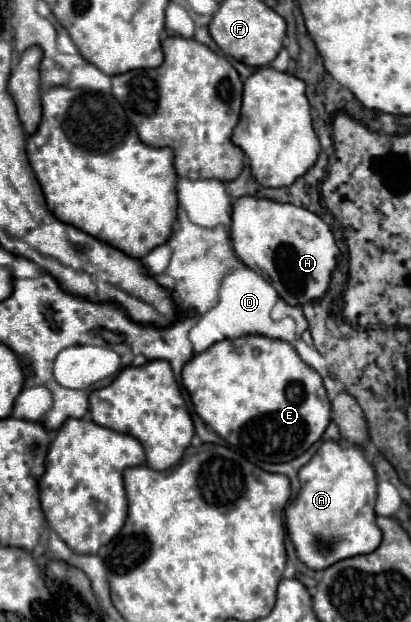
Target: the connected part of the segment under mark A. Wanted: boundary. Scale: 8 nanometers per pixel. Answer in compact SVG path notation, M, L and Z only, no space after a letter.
M322 442L312 460L302 466L298 478L302 490L286 508L286 530L300 562L310 570L326 570L340 560L370 554L380 546L382 532L374 522L374 468L366 462L360 448L342 448L338 442Z

